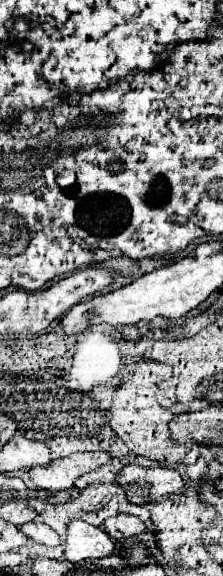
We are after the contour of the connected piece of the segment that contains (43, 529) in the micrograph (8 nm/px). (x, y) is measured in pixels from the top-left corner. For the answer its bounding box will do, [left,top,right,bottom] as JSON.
[19,522,59,546]

